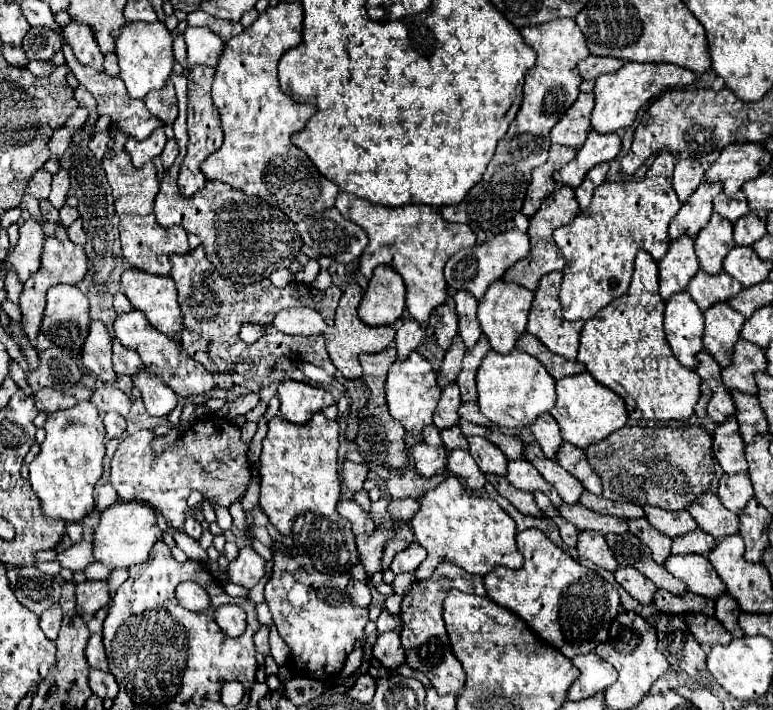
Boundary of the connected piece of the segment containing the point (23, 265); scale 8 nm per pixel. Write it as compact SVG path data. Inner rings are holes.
M29 217L21 229L19 229L19 241L15 249L7 255L11 265L17 269L19 279L25 283L41 265L41 253L43 253L43 241L45 233L41 229L41 223L35 221L35 217Z

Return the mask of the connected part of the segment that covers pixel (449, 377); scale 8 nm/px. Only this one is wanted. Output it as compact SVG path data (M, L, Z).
M455 335L455 341L451 343L451 349L445 353L445 359L443 359L443 365L439 369L439 375L437 375L437 381L441 381L443 385L447 383L453 383L461 371L461 359L465 355L465 345L463 345L463 339L459 335Z

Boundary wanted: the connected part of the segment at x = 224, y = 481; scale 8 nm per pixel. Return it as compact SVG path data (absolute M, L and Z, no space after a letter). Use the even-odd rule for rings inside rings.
M207 415L195 425L191 425L185 435L181 435L173 445L169 445L163 453L155 455L151 449L151 441L155 439L153 431L137 431L125 437L111 463L111 485L117 491L119 499L143 499L151 501L153 507L165 517L167 527L183 531L187 499L193 491L199 491L205 501L211 505L229 507L235 501L241 501L247 493L247 485L251 481L251 467L247 461L247 445L241 441L241 429L223 417ZM229 449L239 449L229 457Z

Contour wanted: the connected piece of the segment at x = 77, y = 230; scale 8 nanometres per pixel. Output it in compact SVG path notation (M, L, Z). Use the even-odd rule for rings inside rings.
M77 219L69 229L69 239L75 243L75 245L85 245L85 231L83 231L83 225L81 225L81 219Z

